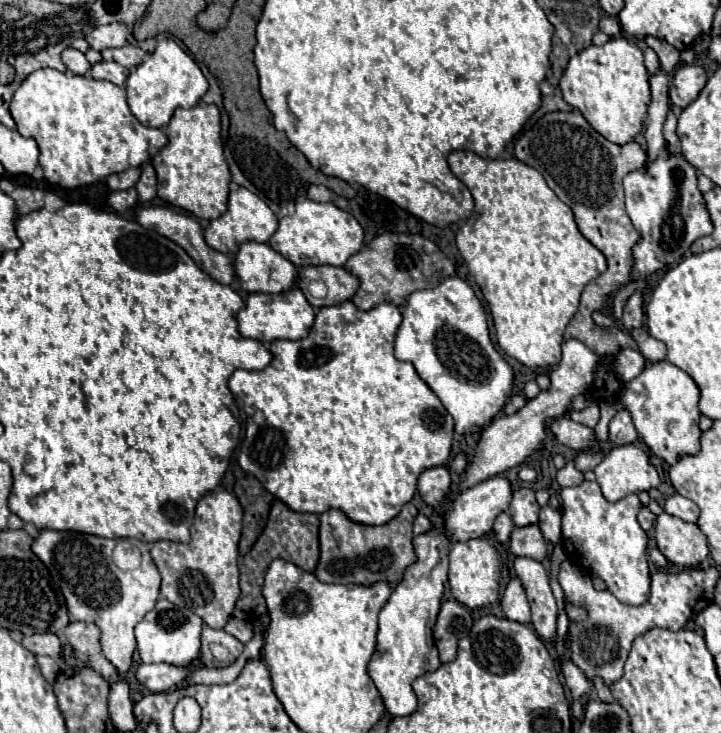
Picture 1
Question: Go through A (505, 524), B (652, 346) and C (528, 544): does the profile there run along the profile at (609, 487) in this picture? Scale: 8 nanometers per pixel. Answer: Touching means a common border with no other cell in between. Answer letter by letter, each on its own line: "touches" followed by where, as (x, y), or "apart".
A: apart
B: apart
C: apart

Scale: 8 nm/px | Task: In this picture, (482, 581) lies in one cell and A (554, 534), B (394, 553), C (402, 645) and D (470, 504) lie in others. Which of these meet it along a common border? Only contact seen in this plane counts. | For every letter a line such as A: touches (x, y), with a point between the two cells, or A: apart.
A: apart
B: apart
C: touches (447, 566)
D: touches (468, 539)

